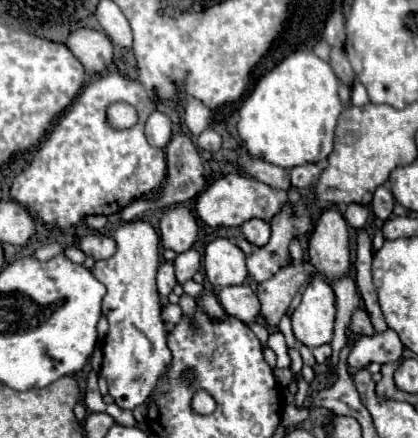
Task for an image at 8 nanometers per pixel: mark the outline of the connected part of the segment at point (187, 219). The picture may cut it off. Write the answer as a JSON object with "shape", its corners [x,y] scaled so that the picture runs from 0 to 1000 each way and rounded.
{"shape":[[[421,470],[397,479],[383,502],[383,543],[388,562],[416,575],[445,575],[459,566],[474,539],[469,489],[450,470]]]}

